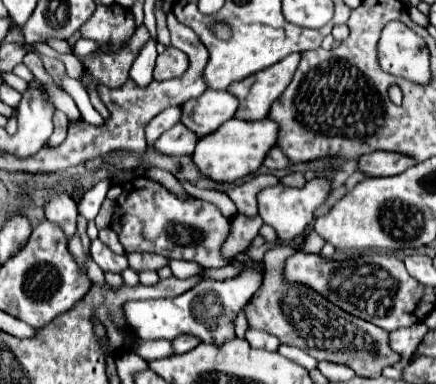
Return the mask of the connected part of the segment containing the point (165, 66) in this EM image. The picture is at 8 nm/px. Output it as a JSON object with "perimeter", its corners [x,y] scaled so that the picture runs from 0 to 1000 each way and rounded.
{"perimeter":[[[383,128],[374,143],[360,148],[356,164],[356,206],[360,211],[383,211],[383,206],[401,206],[411,195],[424,190],[433,159],[429,143],[415,138],[411,128]]]}

